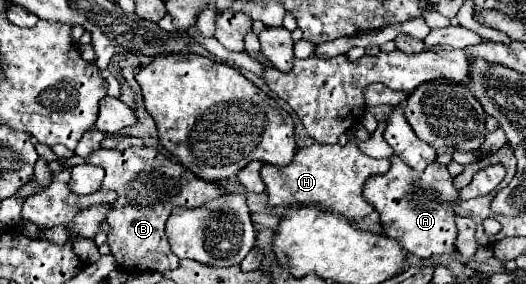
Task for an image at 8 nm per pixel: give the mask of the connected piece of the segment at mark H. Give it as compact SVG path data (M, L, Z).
M313 143L311 147L299 149L293 161L287 167L263 165L261 177L265 181L269 193L269 205L319 205L331 213L343 215L347 219L363 219L373 213L373 205L363 199L363 185L373 175L383 175L389 171L389 159L373 159L359 151L355 143L347 143L341 147Z

